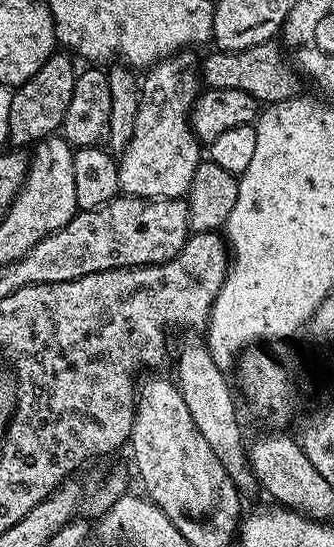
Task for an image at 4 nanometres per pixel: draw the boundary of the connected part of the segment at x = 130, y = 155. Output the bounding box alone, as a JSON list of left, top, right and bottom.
[118,51,200,201]

